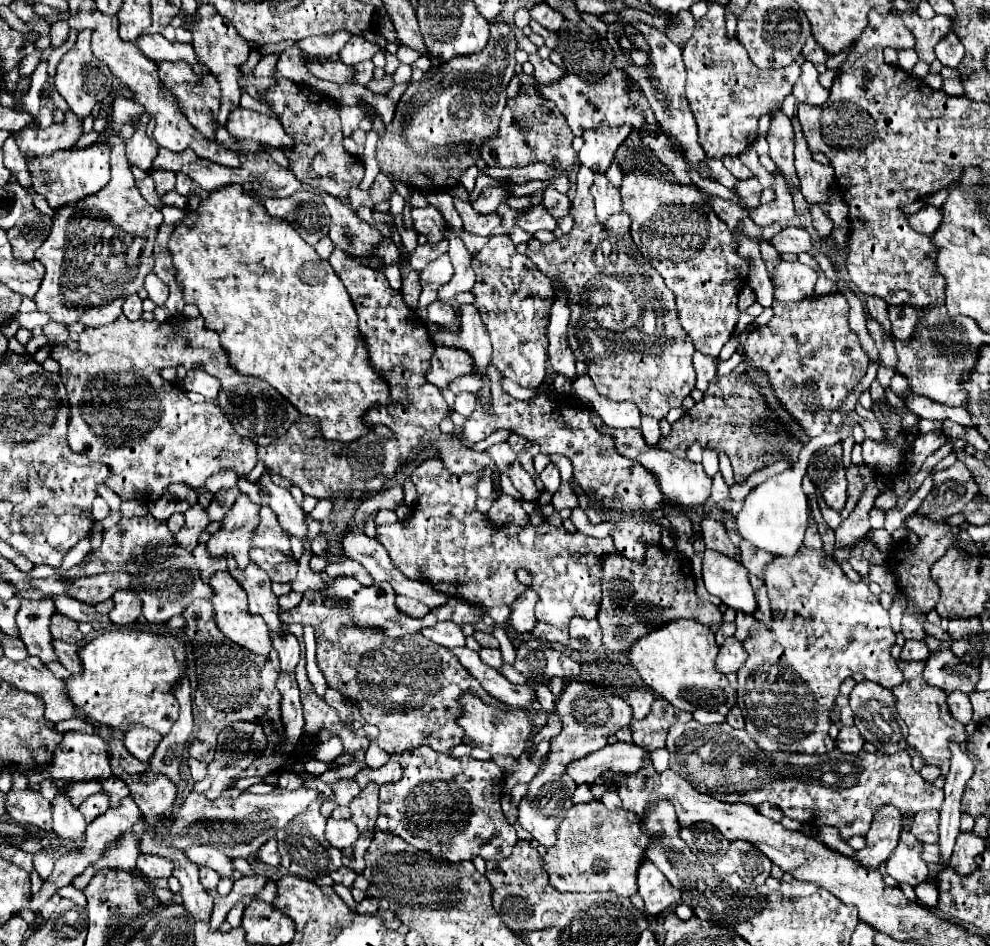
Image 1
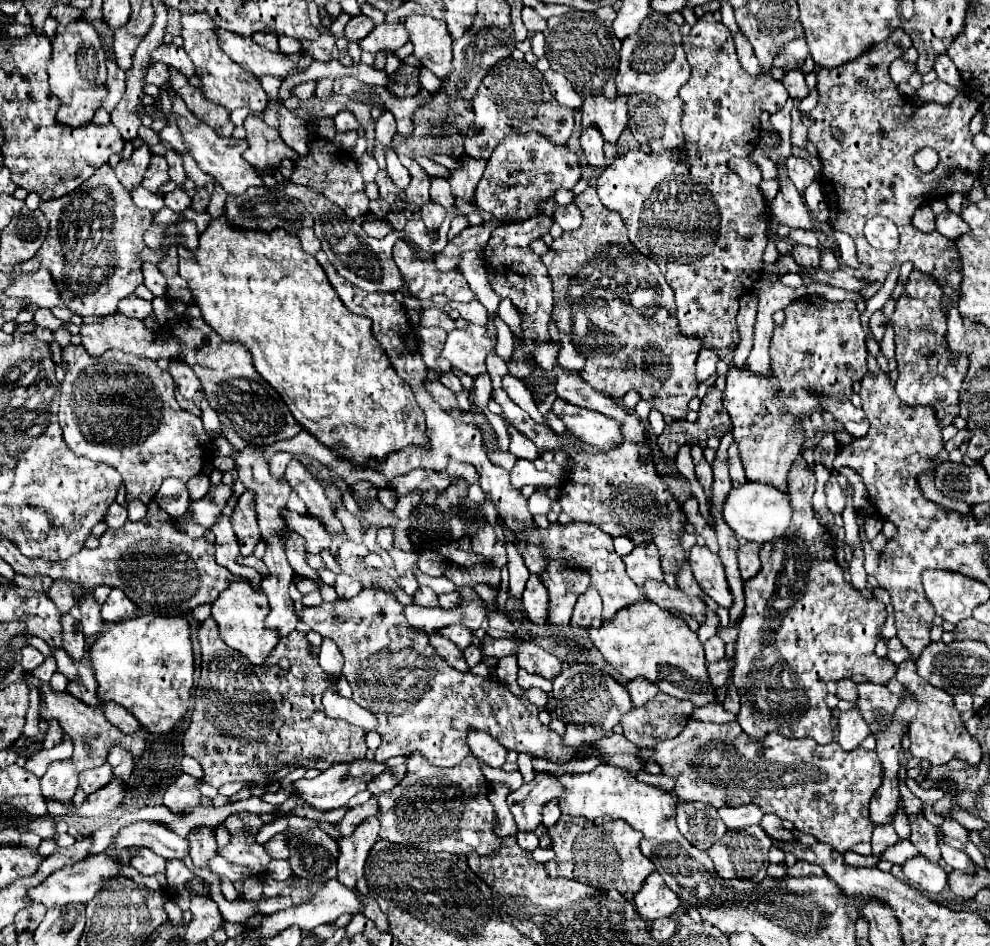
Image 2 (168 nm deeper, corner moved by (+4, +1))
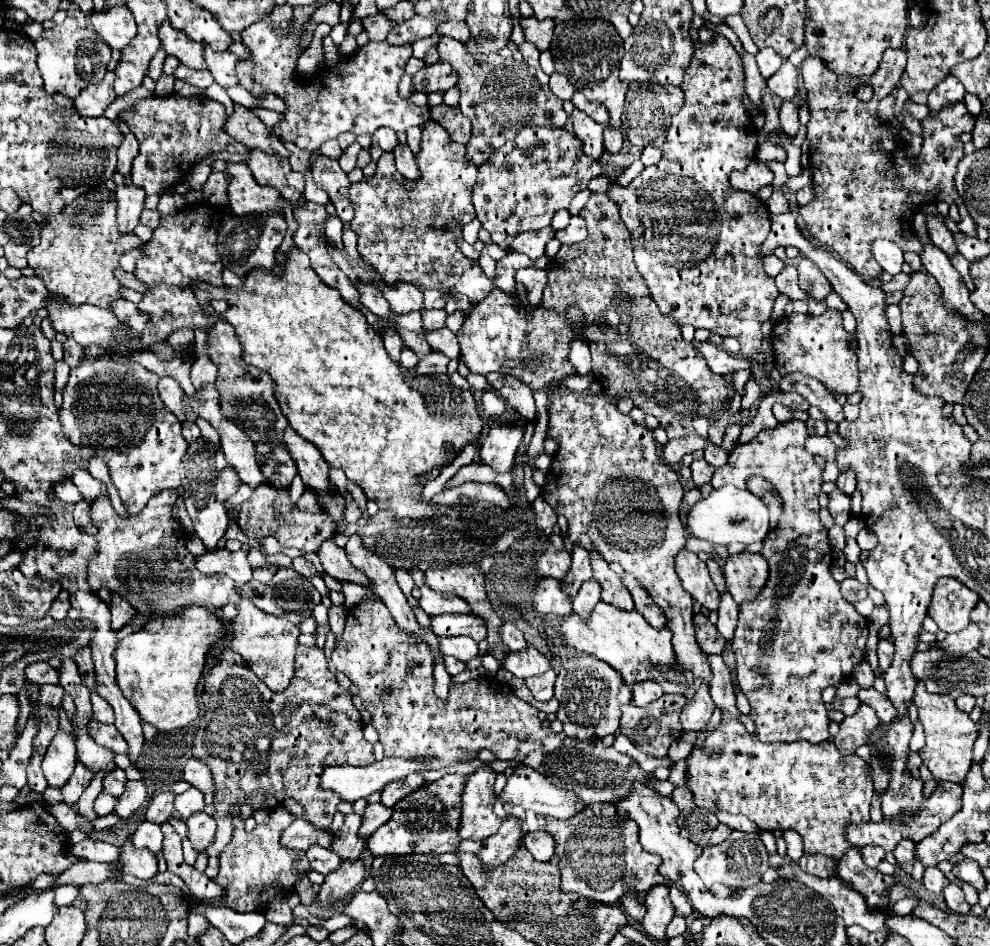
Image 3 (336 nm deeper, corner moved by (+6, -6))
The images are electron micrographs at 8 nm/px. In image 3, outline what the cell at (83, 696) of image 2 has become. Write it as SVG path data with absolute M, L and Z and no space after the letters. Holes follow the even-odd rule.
M92 717L88 721L88 735L92 735L92 739L96 739L96 743L100 743L102 747L108 747L114 753L122 753L126 755L126 741L124 737L116 731L114 725L102 725L96 723L96 719Z

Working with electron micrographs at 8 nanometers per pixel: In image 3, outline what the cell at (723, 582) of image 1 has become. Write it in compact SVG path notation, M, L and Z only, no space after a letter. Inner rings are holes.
M686 549L676 555L676 573L682 581L682 587L706 609L716 611L720 605L720 593L710 577L706 563Z

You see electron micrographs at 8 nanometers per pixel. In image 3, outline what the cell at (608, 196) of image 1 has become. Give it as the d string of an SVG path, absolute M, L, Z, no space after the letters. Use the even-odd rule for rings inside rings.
M574 109L574 113L572 113L572 123L574 123L574 133L584 147L584 153L592 159L600 159L604 153L604 145L602 145L604 125L592 121L586 113L582 113L578 109Z

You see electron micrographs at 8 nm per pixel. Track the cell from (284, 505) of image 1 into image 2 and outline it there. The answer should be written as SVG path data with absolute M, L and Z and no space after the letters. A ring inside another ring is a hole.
M284 510L284 518L286 518L286 524L290 530L294 530L306 538L310 554L320 554L322 550L330 550L332 536L330 536L330 532L326 532L326 528L316 518L312 518L310 514L302 516L302 514L296 514L290 510Z

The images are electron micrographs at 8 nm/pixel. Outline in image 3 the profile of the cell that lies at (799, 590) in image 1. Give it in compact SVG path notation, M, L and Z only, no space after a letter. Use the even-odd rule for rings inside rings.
M798 419L782 423L774 429L760 431L752 441L738 445L726 465L718 467L712 475L712 487L724 487L724 483L746 489L746 481L752 475L768 479L782 497L784 513L778 521L778 527L772 529L762 541L760 555L770 565L768 583L764 591L752 601L740 605L740 619L732 639L732 649L738 663L738 683L742 693L750 703L750 719L756 721L756 737L764 743L776 741L796 741L808 739L810 743L822 743L828 735L828 711L820 693L830 685L840 685L854 673L856 665L864 659L866 639L868 639L868 619L862 617L854 605L846 603L840 595L840 585L832 577L832 549L828 533L818 519L818 493L820 493L820 467L814 463L814 457L806 453L804 441L808 437L806 425Z

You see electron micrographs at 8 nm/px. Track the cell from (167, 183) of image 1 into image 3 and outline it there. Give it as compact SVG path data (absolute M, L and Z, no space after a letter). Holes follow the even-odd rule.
M176 93L168 97L152 95L148 99L138 101L134 107L120 113L130 125L130 131L136 135L140 143L140 153L132 165L132 183L142 187L146 195L171 191L171 186L182 183L180 177L186 177L196 164L210 153L228 151L238 153L242 149L240 143L232 141L222 129L226 121L226 109L222 103L198 95L198 97L180 97Z

